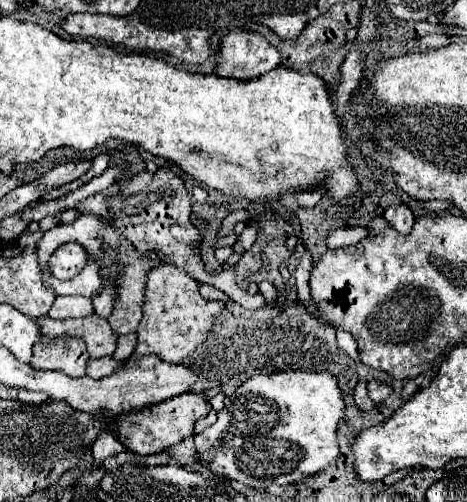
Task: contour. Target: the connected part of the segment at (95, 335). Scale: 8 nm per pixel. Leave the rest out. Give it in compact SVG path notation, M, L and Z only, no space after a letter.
M98 314L86 316L86 318L66 318L66 320L52 320L48 316L42 316L36 320L40 326L40 334L54 338L66 338L66 336L78 336L86 340L90 358L102 358L108 354L114 354L118 334L110 328L108 320L100 318Z

